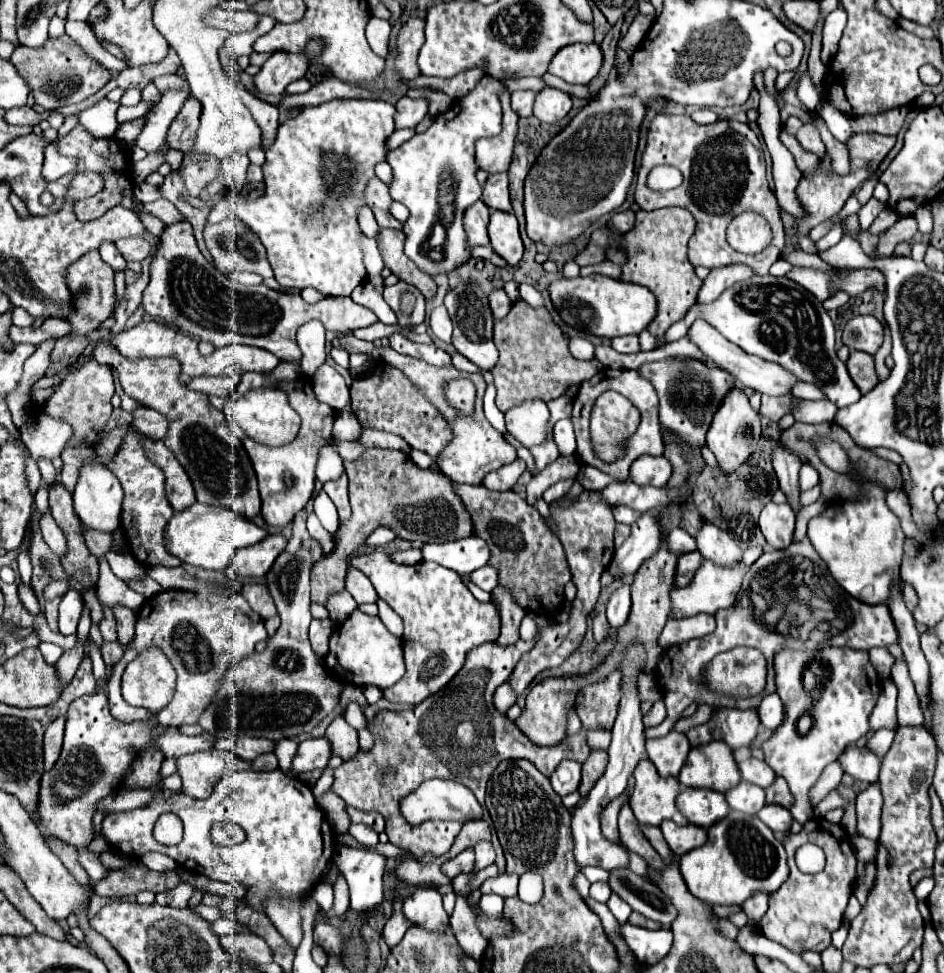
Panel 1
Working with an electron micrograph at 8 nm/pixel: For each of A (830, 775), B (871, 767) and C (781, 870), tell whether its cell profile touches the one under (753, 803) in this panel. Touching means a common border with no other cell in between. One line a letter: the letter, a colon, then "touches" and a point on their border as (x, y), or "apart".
A: apart
B: apart
C: touches (745, 812)

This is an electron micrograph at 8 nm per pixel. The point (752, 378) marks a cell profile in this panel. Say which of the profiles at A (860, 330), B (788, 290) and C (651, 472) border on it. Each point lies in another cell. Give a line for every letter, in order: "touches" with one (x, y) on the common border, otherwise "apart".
A: apart
B: touches (749, 352)
C: apart

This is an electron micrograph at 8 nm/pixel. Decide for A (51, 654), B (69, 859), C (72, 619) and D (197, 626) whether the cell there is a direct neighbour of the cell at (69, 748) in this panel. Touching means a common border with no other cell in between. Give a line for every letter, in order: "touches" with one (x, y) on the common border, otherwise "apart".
A: apart
B: touches (76, 854)
C: apart
D: touches (134, 721)

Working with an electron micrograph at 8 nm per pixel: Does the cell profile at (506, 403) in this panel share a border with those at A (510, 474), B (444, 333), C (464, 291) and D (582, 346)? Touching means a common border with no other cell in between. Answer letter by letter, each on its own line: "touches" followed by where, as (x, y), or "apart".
A: apart
B: apart
C: touches (495, 345)
D: touches (575, 356)

